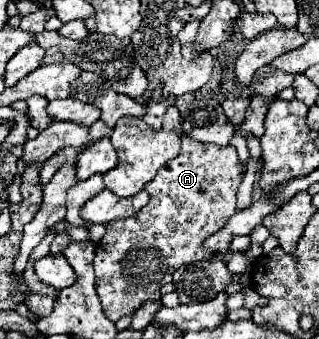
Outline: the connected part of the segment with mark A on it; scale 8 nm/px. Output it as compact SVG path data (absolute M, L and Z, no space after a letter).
M182 135L182 151L174 159L170 159L158 175L146 183L146 191L150 193L150 203L142 207L132 219L118 219L106 225L106 233L96 243L96 257L94 257L94 271L96 271L96 291L104 309L104 315L110 321L118 321L124 315L134 313L144 301L158 299L161 285L172 281L172 275L180 265L216 257L218 253L208 251L204 247L206 237L216 233L236 211L236 193L244 179L242 163L238 153L232 145L218 147L210 143L198 143L186 135Z

